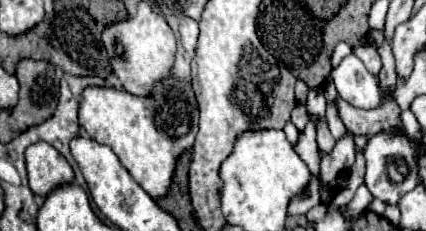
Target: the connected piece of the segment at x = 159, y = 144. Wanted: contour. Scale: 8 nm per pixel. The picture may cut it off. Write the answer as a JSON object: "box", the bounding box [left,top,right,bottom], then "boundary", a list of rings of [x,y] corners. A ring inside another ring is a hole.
{"box":[78,74,198,200],"boundary":[[[170,74],[166,80],[154,84],[148,96],[134,96],[118,88],[88,86],[82,92],[78,118],[84,134],[110,146],[132,178],[158,200],[170,188],[178,154],[194,144],[198,132],[198,102],[192,84]]]}

